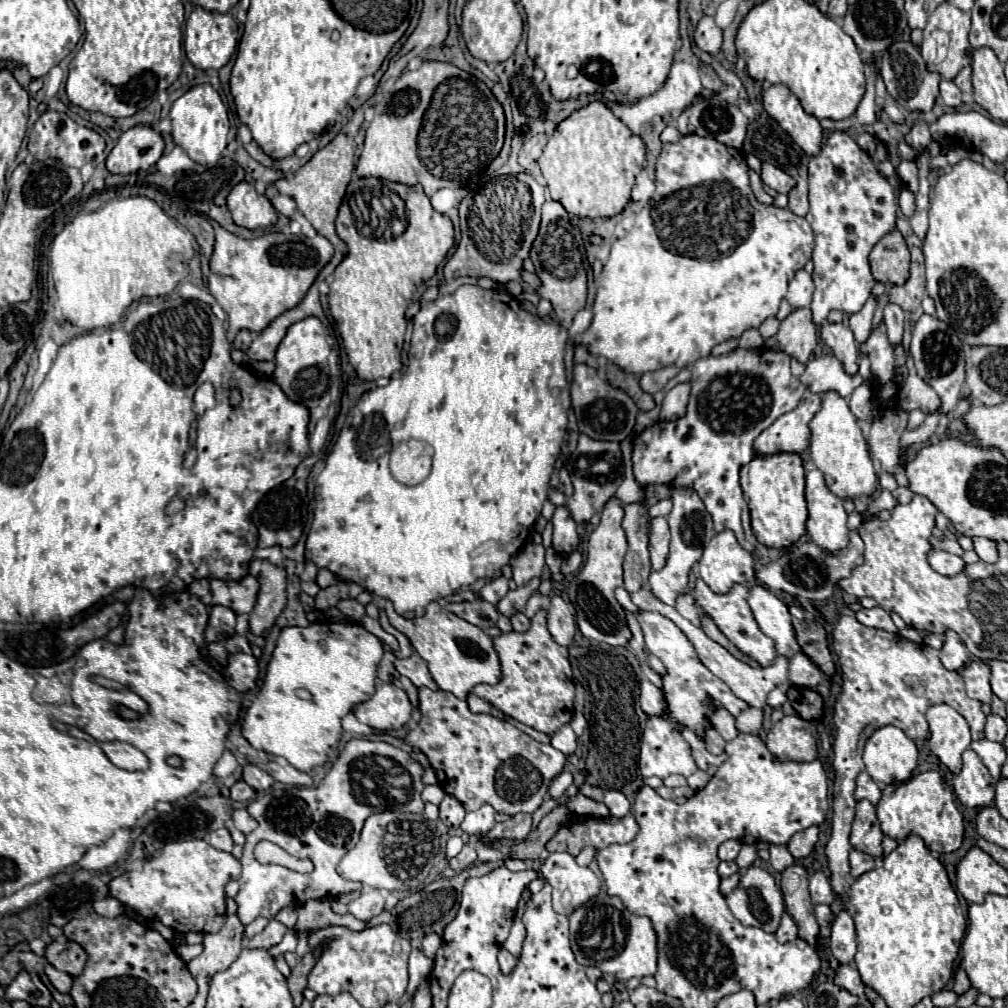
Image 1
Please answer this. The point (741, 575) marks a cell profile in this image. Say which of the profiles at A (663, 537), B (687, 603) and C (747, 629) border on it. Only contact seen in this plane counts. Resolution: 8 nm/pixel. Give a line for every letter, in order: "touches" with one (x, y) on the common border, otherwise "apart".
A: apart
B: apart
C: touches (716, 591)

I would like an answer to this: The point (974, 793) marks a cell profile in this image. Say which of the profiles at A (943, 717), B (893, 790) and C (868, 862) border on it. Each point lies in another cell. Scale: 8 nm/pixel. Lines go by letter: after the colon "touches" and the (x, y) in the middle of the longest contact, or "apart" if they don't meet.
A: touches (962, 760)
B: touches (954, 796)
C: apart

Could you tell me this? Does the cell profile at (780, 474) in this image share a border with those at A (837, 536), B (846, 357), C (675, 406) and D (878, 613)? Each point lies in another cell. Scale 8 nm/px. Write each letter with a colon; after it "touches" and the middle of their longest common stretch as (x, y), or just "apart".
A: touches (805, 501)
B: apart
C: apart
D: apart

